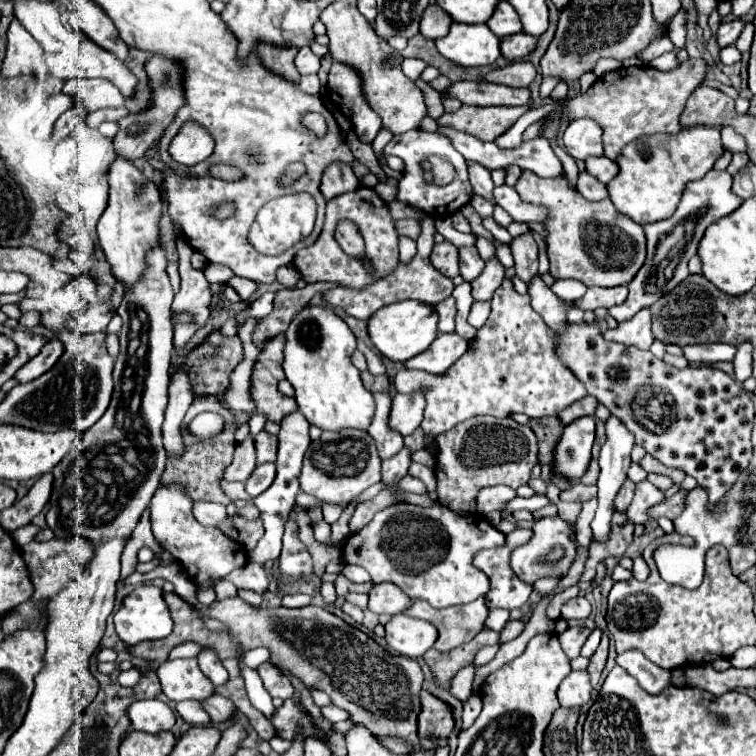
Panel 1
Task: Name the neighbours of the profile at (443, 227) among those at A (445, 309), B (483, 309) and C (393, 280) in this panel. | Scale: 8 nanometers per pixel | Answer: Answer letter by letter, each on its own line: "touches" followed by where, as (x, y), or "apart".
A: apart
B: apart
C: touches (434, 225)

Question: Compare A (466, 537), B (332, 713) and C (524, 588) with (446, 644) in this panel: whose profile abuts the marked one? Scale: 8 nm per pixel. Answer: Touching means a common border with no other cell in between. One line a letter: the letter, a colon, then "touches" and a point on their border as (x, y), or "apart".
A: touches (446, 606)
B: apart
C: touches (485, 604)

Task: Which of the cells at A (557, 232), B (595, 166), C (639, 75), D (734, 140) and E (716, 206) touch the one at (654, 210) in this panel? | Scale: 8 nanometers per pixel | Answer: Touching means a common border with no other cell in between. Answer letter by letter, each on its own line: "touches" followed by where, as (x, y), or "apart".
A: touches (624, 213)
B: touches (618, 171)
C: touches (647, 135)
D: touches (721, 138)
E: touches (679, 200)

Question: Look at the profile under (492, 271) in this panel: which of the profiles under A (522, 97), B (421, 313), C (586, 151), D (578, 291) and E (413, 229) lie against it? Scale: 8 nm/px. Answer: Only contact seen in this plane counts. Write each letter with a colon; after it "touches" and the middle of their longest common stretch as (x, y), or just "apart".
A: apart
B: apart
C: apart
D: apart
E: apart

